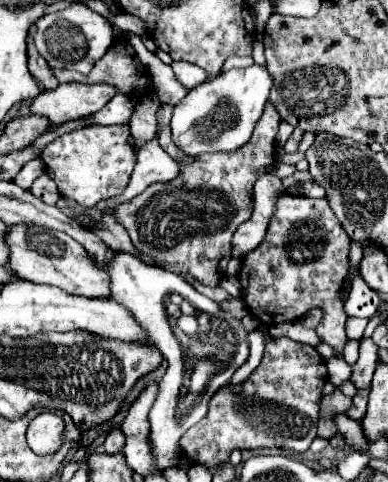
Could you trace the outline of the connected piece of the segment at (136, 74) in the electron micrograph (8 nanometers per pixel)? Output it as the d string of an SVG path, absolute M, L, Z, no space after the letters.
M117 41L109 53L91 69L89 75L81 75L68 69L54 69L54 75L61 83L107 83L117 89L117 93L139 93L139 85L149 85L149 75L143 63L129 51L133 49L127 41Z

